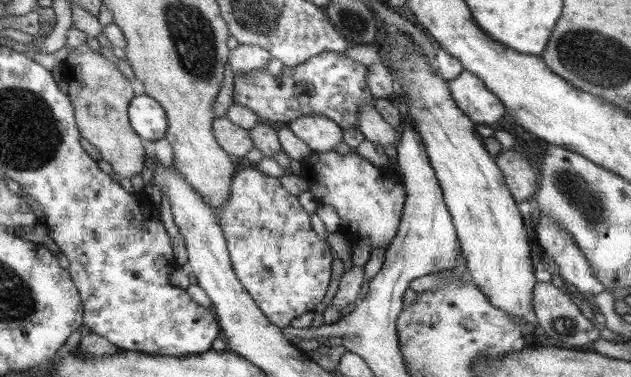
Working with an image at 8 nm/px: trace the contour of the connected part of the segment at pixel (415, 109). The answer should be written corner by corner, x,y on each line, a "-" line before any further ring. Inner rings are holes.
385,22
380,28
381,30
386,32
386,42
396,45
390,47
386,53
388,59
392,61
390,67
396,71
396,79
398,79
396,91
402,99
401,102
408,107
408,115
414,119
411,125
419,134
426,153
428,153
430,165
442,188
444,201
450,212
460,244
464,266
476,287
479,287
480,291
483,291
497,308
520,318
524,313
532,311
532,291
535,291
536,277
532,271
532,261
530,261
528,231
524,227
522,215
518,213
518,205
514,201
514,196
507,183
504,183
503,170
496,165
495,157
488,153
482,137
476,133
475,120
471,120
459,108
456,100
452,98
447,79
439,76
439,73
432,69
428,57
424,55
420,46
412,41
412,37
408,33
397,30

